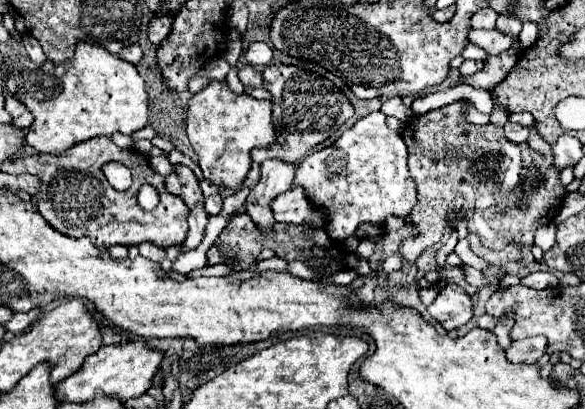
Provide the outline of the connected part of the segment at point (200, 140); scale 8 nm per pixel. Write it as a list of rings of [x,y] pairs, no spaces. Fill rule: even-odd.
[[[211,81],[189,101],[187,137],[199,157],[197,163],[203,175],[219,187],[229,187],[237,191],[251,169],[249,151],[253,147],[267,147],[275,143],[271,101],[253,99],[245,93],[237,95],[229,89],[227,81]]]

